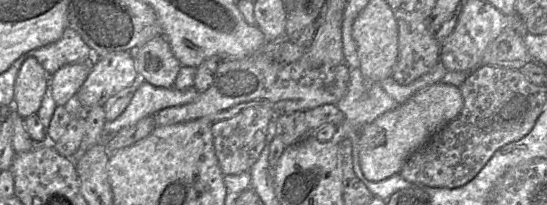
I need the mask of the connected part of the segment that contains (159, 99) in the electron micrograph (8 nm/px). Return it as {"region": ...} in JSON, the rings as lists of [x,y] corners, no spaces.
{"region":[[[138,81],[132,99],[126,109],[116,119],[104,124],[104,138],[118,132],[138,120],[153,116],[158,111],[193,102],[198,96],[194,87],[178,90],[176,87],[156,87],[146,81]]]}

